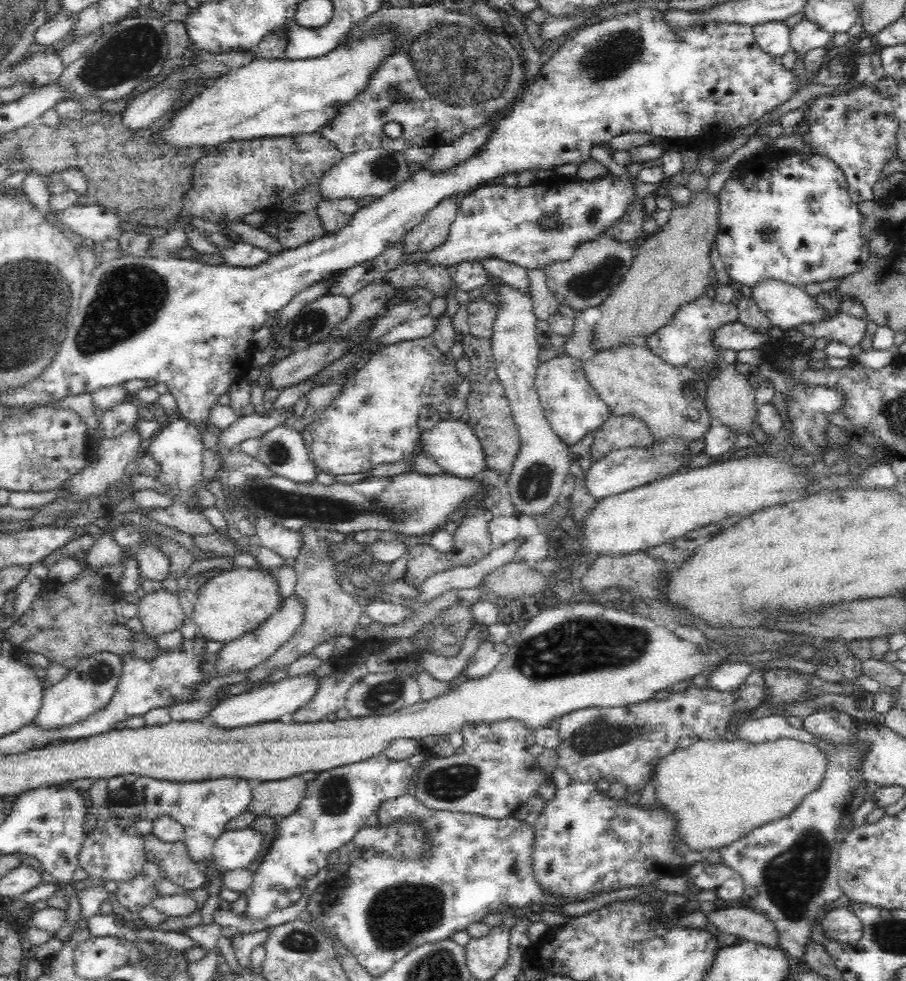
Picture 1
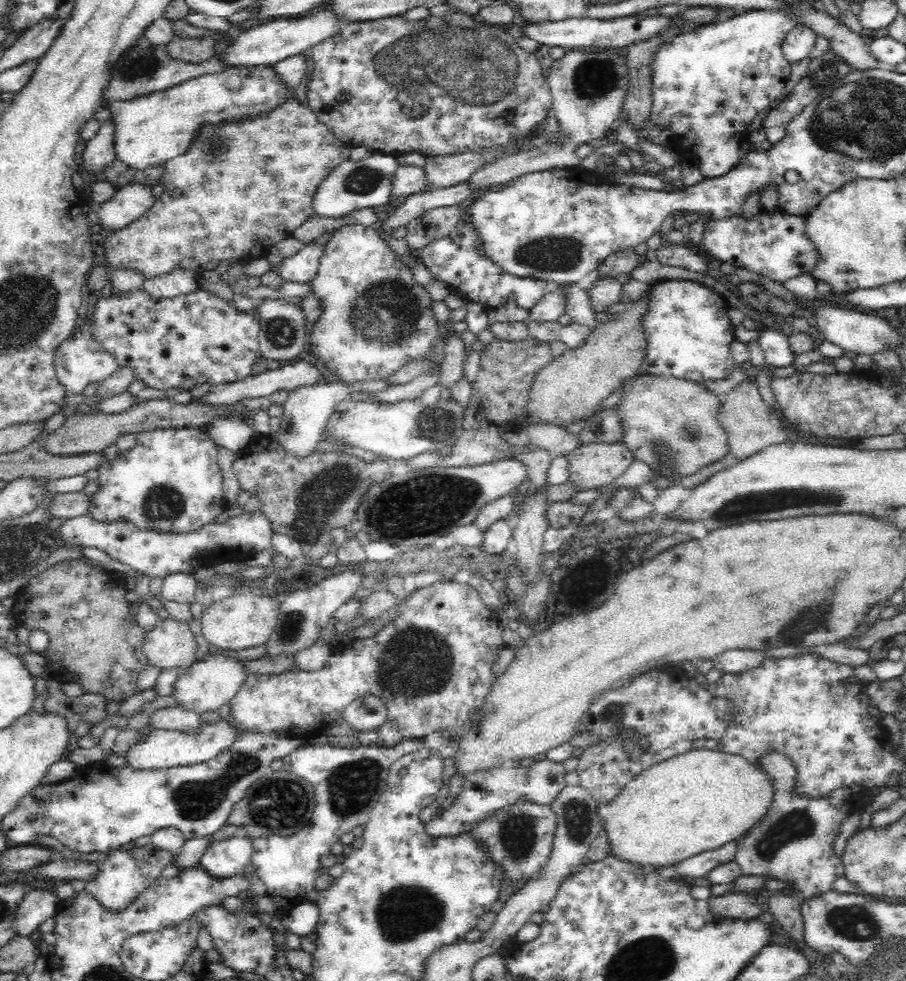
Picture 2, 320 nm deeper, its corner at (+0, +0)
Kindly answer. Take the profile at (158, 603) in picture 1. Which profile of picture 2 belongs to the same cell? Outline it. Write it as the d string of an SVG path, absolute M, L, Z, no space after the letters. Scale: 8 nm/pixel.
M169 618L147 632L143 653L148 664L160 669L183 671L196 662L198 645L188 623Z

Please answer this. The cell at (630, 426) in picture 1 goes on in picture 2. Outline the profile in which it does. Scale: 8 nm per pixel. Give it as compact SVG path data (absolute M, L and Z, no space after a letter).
M591 443L565 457L568 483L579 491L599 489L614 482L636 459L623 443Z

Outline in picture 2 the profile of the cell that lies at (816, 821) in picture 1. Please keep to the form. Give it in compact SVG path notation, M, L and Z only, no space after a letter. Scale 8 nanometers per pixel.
M765 754L761 766L774 779L773 802L765 817L739 839L735 862L744 876L763 874L776 880L790 880L794 897L800 900L828 892L832 882L845 872L842 860L834 853L834 839L852 810L852 798L861 798L864 788L854 784L839 787L823 798L809 799L797 791L797 770L786 755Z

